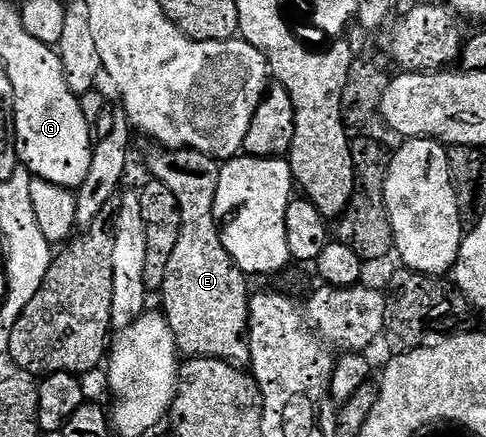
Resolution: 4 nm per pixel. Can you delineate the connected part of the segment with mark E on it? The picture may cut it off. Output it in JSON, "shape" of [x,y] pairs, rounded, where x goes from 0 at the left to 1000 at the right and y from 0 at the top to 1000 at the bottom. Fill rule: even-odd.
{"shape":[[[317,343],[325,346],[313,348],[300,364],[302,378],[309,380],[307,398],[337,423],[346,423],[346,432],[354,432],[354,451],[362,451],[362,469],[370,469],[370,551],[362,551],[362,570],[354,570],[354,588],[346,588],[346,616],[337,625],[337,652],[329,668],[335,703],[331,709],[354,753],[366,801],[377,815],[457,822],[463,831],[479,831],[484,840],[504,842],[514,826],[510,746],[519,675],[516,668],[506,668],[508,632],[500,629],[498,618],[477,597],[469,570],[461,570],[453,510],[440,497],[451,366],[438,355],[422,355],[409,346]]]}

